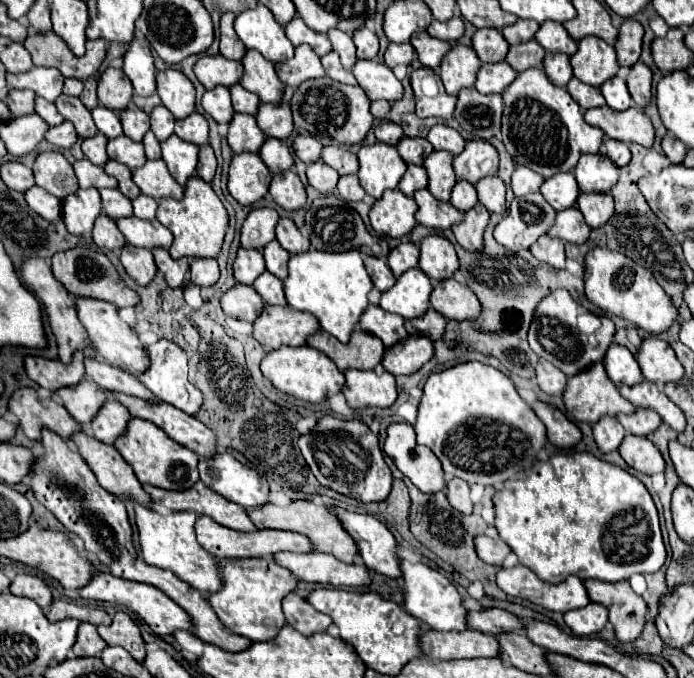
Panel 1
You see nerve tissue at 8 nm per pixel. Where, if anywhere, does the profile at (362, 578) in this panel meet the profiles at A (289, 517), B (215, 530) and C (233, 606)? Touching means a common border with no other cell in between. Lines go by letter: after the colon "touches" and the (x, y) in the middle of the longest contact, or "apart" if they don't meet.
A: touches (334, 556)
B: touches (292, 551)
C: touches (284, 568)

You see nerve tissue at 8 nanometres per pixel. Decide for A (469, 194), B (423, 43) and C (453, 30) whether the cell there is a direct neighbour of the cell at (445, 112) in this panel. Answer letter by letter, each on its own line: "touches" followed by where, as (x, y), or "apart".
A: apart
B: touches (429, 68)
C: apart

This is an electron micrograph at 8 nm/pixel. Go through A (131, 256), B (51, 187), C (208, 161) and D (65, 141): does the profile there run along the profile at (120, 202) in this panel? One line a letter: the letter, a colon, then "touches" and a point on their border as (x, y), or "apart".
A: apart
B: apart
C: apart
D: apart

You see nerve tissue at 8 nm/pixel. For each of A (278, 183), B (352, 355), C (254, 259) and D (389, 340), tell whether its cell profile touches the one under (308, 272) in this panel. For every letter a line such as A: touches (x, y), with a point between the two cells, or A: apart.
A: apart
B: touches (337, 338)
C: apart
D: touches (362, 315)

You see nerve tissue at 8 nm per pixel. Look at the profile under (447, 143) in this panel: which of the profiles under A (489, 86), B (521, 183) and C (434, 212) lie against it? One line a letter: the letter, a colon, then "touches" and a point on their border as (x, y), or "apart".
A: apart
B: apart
C: apart

